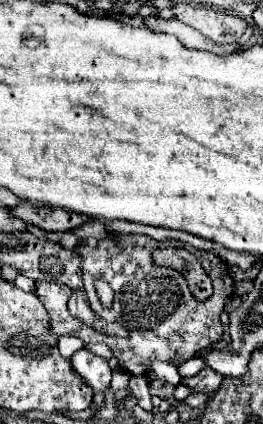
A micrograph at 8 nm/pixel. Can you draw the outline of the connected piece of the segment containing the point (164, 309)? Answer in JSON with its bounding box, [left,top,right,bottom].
[36,234,232,374]

